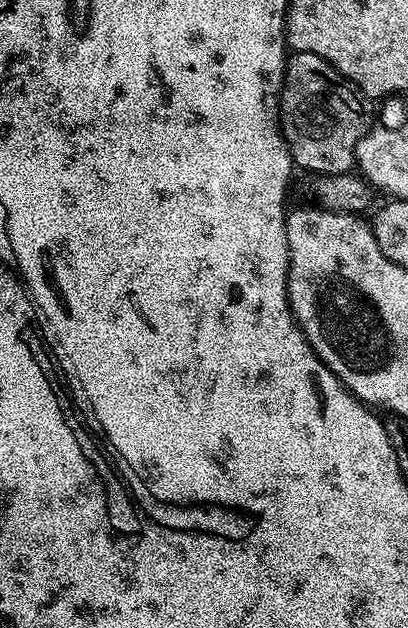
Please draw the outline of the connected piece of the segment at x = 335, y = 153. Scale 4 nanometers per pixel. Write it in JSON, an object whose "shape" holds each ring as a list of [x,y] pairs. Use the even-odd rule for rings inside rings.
{"shape":[[[298,50],[289,57],[284,69],[284,93],[280,96],[280,125],[293,163],[299,169],[301,166],[302,169],[309,170],[309,175],[312,176],[353,173],[356,164],[356,145],[370,129],[368,114],[360,101],[361,95],[329,62],[322,60],[322,56]]]}

